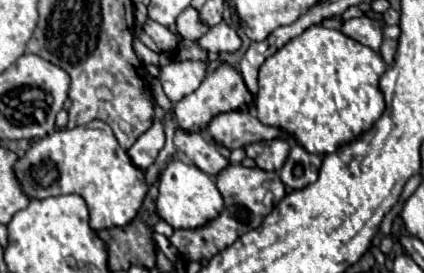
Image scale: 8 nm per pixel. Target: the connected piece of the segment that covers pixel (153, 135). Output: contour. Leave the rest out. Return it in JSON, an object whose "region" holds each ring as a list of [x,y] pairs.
{"region":[[[158,104],[154,106],[154,116],[156,116],[156,120],[154,120],[152,128],[150,128],[148,132],[144,132],[144,134],[136,140],[136,144],[128,150],[130,160],[132,160],[134,166],[140,168],[142,172],[146,172],[148,166],[156,162],[156,156],[158,156],[158,152],[160,152],[162,146],[164,146],[164,128],[162,128],[162,124],[160,124],[160,120],[162,120],[162,116],[164,116],[164,110],[162,110]]]}

